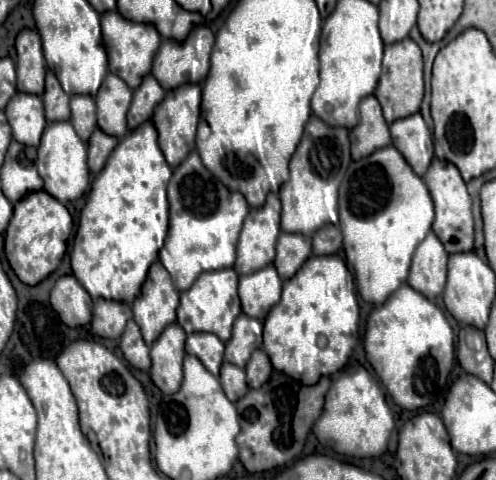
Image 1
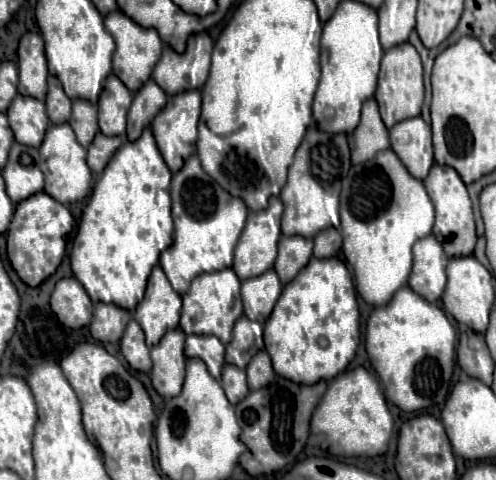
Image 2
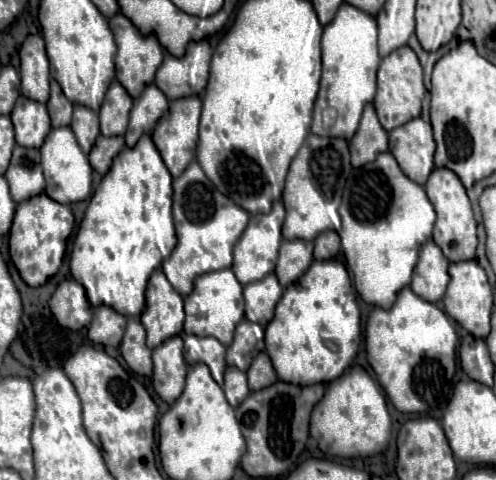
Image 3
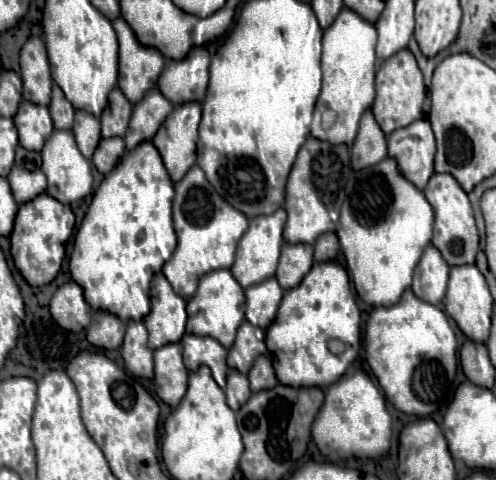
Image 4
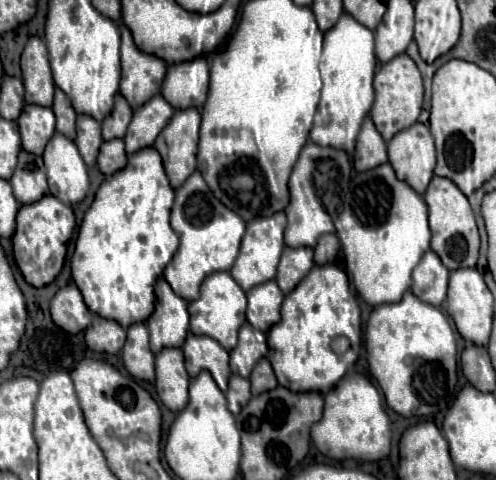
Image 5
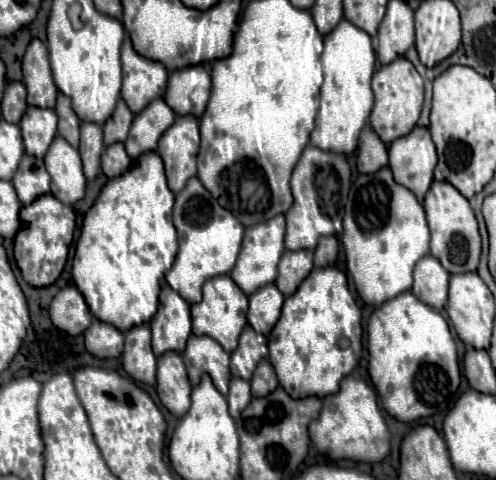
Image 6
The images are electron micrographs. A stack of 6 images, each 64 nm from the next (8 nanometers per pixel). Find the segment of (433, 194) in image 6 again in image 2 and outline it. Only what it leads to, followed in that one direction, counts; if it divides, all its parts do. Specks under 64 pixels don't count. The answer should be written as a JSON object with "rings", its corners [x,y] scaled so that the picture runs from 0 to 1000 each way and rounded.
{"rings":[[[871,346],[871,358],[855,375],[855,392],[875,425],[879,438],[879,463],[871,488],[879,500],[891,508],[895,525],[907,538],[931,538],[931,533],[952,533],[956,513],[960,513],[960,471],[956,471],[956,446],[952,446],[952,421],[944,413],[940,388],[927,375],[923,358],[903,346]]]}

